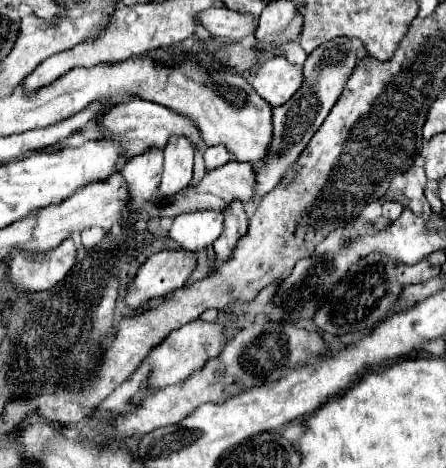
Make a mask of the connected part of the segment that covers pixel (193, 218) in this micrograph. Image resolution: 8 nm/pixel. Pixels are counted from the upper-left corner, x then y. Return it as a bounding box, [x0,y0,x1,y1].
[169,211,223,253]

